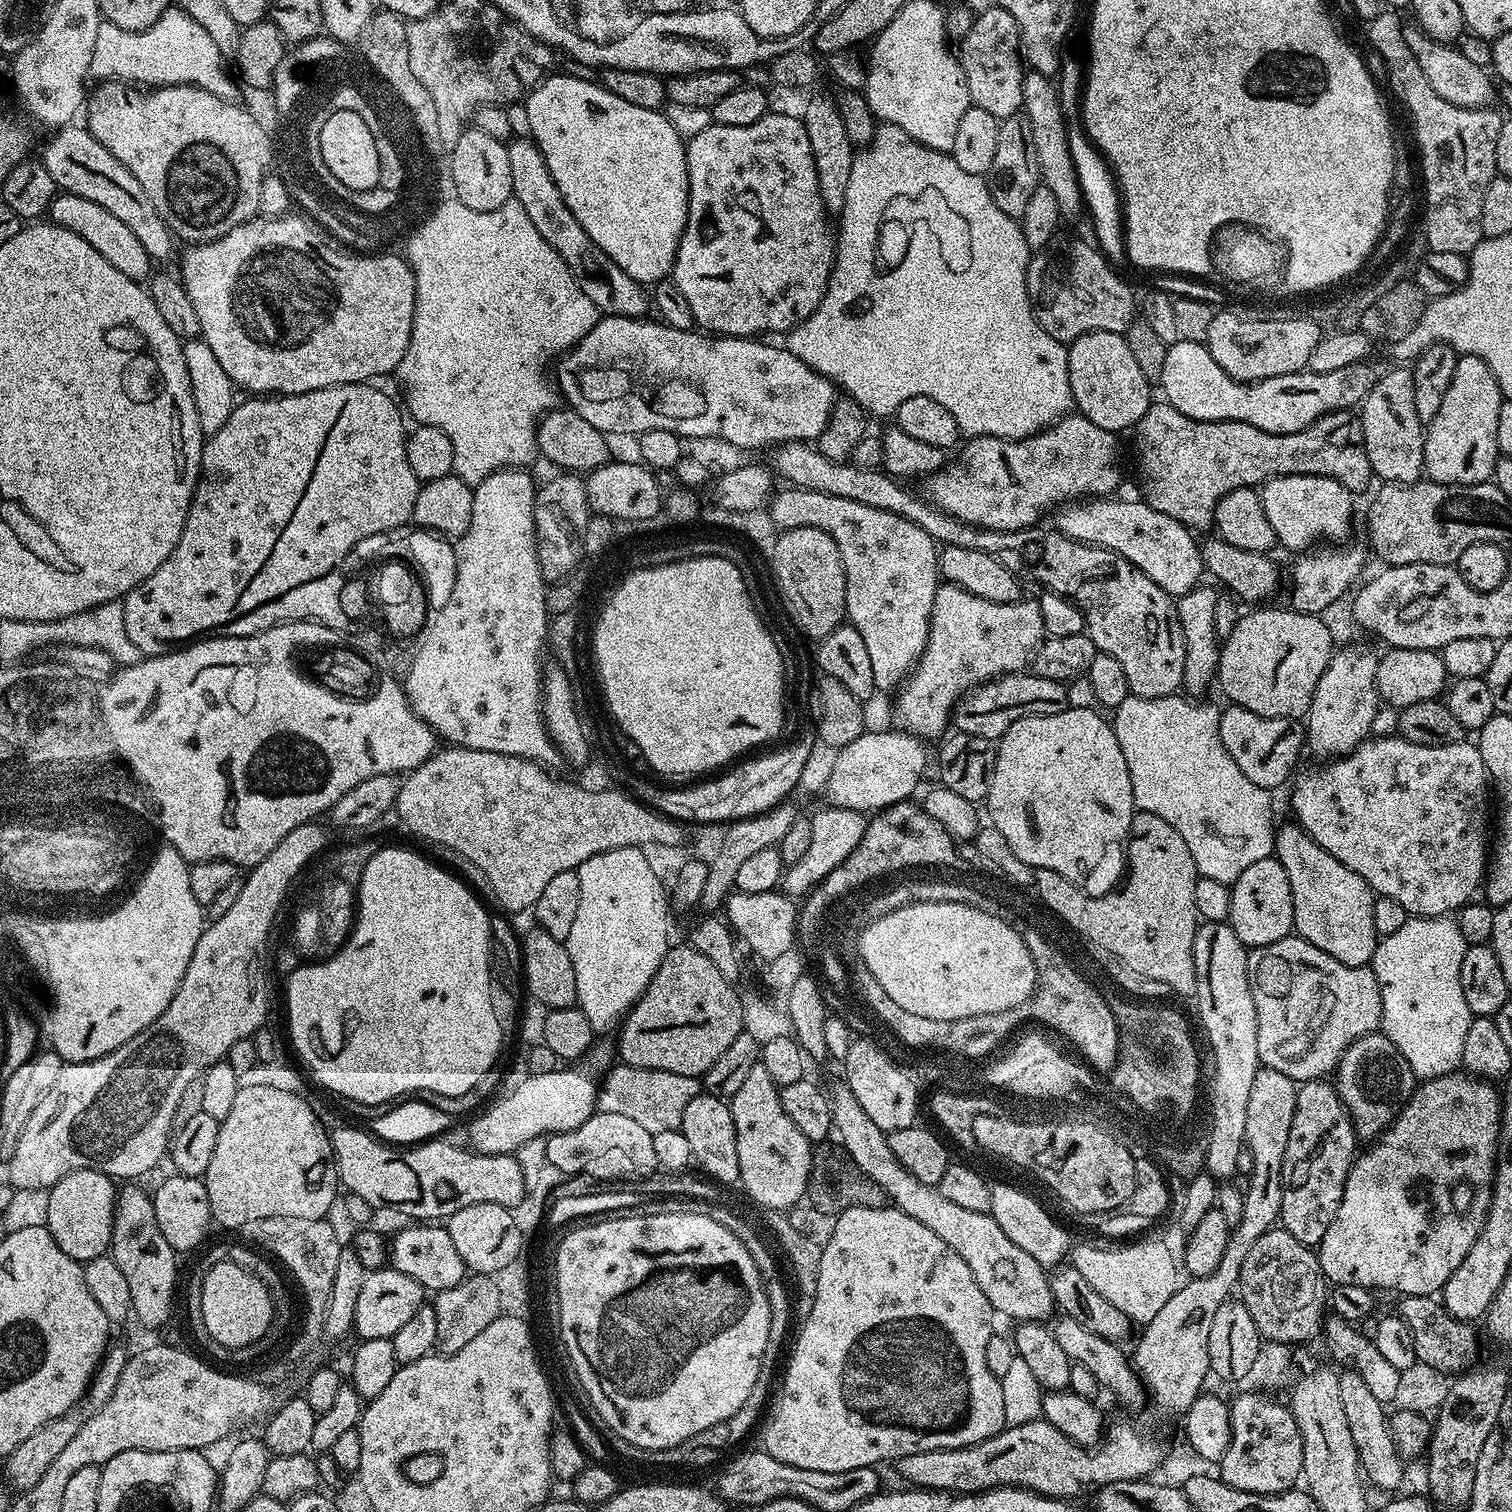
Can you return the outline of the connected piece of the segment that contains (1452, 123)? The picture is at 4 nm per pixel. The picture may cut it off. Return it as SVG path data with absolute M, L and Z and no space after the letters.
M1385 10L1382 14L1378 14L1378 18L1367 21L1366 28L1373 50L1380 55L1380 60L1388 71L1388 84L1392 87L1393 94L1408 107L1408 112L1412 115L1410 128L1418 131L1420 136L1417 146L1424 149L1422 163L1425 164L1428 172L1429 219L1427 221L1429 223L1423 232L1426 234L1426 242L1431 251L1467 257L1477 248L1481 240L1485 239L1480 225L1482 198L1486 194L1486 186L1490 186L1490 182L1498 174L1494 162L1494 150L1498 143L1498 130L1502 130L1505 117L1501 113L1496 113L1495 107L1492 106L1463 108L1454 106L1454 102L1446 102L1446 98L1438 98L1430 82L1426 82L1426 74L1422 74L1418 62L1414 62L1414 54L1410 54L1410 46L1406 46L1405 25L1400 24L1396 16L1399 15L1395 11Z

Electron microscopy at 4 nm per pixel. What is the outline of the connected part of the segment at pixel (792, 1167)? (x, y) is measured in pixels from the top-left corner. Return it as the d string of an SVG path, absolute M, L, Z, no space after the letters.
M758 1063L750 1070L738 1094L732 1096L730 1107L738 1146L739 1183L744 1184L749 1198L760 1204L761 1209L788 1210L791 1204L803 1201L808 1190L814 1144L794 1126L790 1114L786 1114L780 1101L780 1089L770 1074L766 1074L766 1066Z

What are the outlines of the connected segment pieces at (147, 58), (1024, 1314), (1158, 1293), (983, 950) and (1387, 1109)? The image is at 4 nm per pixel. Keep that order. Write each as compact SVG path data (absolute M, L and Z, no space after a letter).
M170 6L154 26L141 32L122 30L122 26L114 26L114 22L101 19L88 74L96 82L119 80L129 86L192 84L235 104L241 99L241 85L228 77L228 68L224 64L227 64L226 58L218 46L214 46L214 38L210 38L210 34L206 34L190 14L178 6Z
M837 1082L830 1088L832 1105L832 1126L838 1128L840 1147L848 1159L857 1164L878 1186L882 1186L885 1197L895 1207L902 1209L910 1218L927 1226L966 1266L970 1266L970 1274L974 1274L974 1282L982 1286L982 1294L990 1302L993 1313L1009 1316L1012 1322L1026 1320L1047 1321L1053 1315L1052 1291L1048 1281L1049 1273L1026 1250L1020 1249L1015 1242L1010 1242L1002 1231L1002 1226L994 1222L991 1214L978 1210L965 1210L946 1198L933 1185L918 1182L914 1174L910 1174L892 1156L888 1145L888 1137L881 1128L874 1126L870 1114L858 1106L858 1098L850 1090L850 1086Z
M1160 1238L1139 1240L1123 1246L1108 1246L1112 1248L1094 1248L1090 1244L1080 1244L1076 1248L1075 1245L1070 1252L1070 1264L1078 1270L1078 1274L1082 1274L1082 1278L1086 1278L1086 1282L1090 1282L1094 1290L1098 1290L1098 1294L1102 1294L1102 1298L1106 1298L1106 1302L1110 1302L1110 1306L1118 1306L1122 1314L1143 1326L1175 1294L1178 1287L1178 1260Z
M946 902L902 906L893 912L879 915L876 921L870 922L862 930L858 951L860 959L870 970L870 974L874 974L878 986L882 986L882 990L886 990L886 994L890 994L890 998L894 998L894 1002L898 1002L898 1006L902 1006L902 1010L910 1010L910 1014L919 1014L921 1018L965 1020L971 1016L998 1014L1002 1010L1010 1010L1014 1006L1026 1002L1036 990L1036 963L1032 961L1030 948L1024 944L1022 937L1015 932L1013 925L1003 915L994 914L994 916L991 916L988 910L984 908L971 908L965 904L947 904Z
M1374 1031L1368 1036L1359 1036L1344 1051L1339 1064L1336 1065L1334 1083L1337 1094L1347 1106L1348 1112L1352 1116L1352 1122L1356 1125L1357 1137L1361 1141L1372 1142L1384 1135L1385 1130L1395 1122L1396 1115L1406 1107L1408 1099L1416 1093L1418 1078L1410 1070L1410 1062L1406 1062L1402 1050L1398 1046L1394 1046L1394 1042L1390 1042L1388 1036Z

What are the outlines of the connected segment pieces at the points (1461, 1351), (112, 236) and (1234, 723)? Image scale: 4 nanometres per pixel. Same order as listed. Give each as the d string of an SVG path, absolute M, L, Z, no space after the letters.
M1405 1296L1399 1302L1398 1315L1410 1326L1417 1361L1443 1374L1459 1374L1477 1363L1476 1332L1471 1323L1454 1318L1436 1296Z
M61 191L52 199L50 220L51 223L78 234L78 238L86 238L86 242L90 242L90 246L94 246L94 250L98 250L98 254L102 254L102 258L110 262L110 266L126 274L126 278L144 282L153 275L154 259L146 252L146 247L142 246L134 231L130 230L121 219L114 218L113 214L98 203L90 202L89 199L79 197L78 194Z
M1237 704L1221 711L1220 737L1222 746L1226 746L1226 754L1238 762L1238 770L1242 770L1242 774L1246 774L1254 786L1269 790L1276 790L1279 784L1286 783L1288 779L1289 783L1293 779L1300 751L1303 753L1306 748L1306 728L1299 719L1259 716Z

